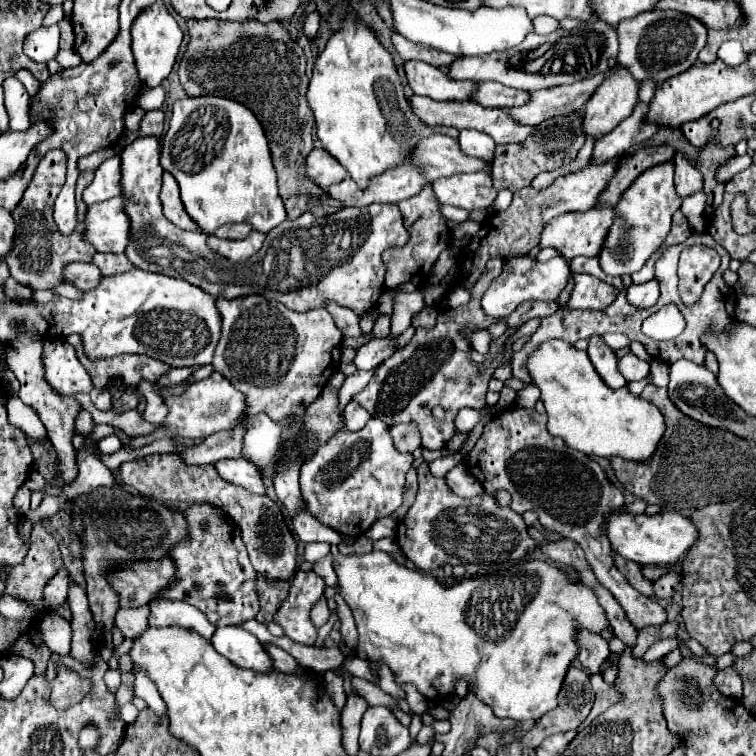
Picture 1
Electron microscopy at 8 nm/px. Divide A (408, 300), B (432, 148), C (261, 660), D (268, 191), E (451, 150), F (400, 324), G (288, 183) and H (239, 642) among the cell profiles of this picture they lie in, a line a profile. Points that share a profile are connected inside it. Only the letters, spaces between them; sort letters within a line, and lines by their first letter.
A F
B E
C H
D
G

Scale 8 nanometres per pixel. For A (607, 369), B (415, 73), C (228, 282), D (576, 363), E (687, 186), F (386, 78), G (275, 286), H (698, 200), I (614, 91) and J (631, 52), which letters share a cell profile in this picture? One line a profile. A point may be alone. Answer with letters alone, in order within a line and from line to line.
A
B
C G
D
E
F
H
I
J

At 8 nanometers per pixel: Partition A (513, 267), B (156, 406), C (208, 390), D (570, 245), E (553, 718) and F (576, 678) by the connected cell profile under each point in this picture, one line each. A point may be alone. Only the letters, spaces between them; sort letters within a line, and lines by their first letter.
A
B
C
D
E F

